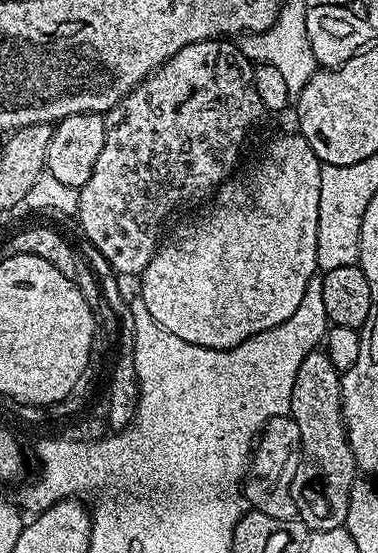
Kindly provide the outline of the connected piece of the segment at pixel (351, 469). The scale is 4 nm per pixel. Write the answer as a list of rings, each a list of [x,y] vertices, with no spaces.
[[[314,349],[303,357],[303,365],[299,365],[299,373],[295,373],[295,385],[291,389],[289,415],[295,421],[295,425],[299,425],[301,442],[301,460],[299,469],[295,469],[295,477],[291,481],[291,497],[295,501],[297,518],[310,532],[344,527],[349,491],[359,475],[359,468],[349,444],[349,434],[345,431],[345,418],[341,412],[341,376],[342,372],[337,371],[335,365],[331,365],[324,350]]]

